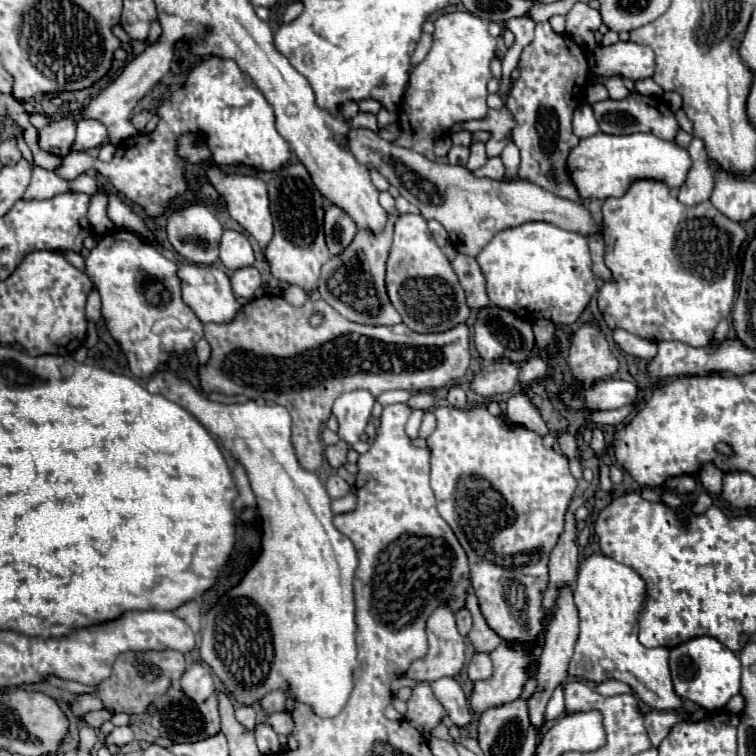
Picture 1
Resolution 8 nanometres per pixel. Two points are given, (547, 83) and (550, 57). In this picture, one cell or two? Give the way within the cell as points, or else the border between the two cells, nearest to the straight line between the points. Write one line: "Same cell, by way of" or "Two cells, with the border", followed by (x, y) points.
Same cell, by way of (550, 75)

